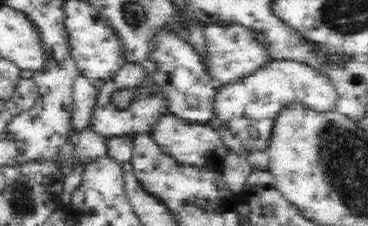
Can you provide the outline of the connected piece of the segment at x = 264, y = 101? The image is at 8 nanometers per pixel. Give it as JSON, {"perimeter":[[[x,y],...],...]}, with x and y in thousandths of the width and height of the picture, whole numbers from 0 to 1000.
{"perimeter":[[[742,261],[707,314],[641,363],[592,372],[587,394],[579,456],[584,518],[571,553],[598,580],[603,619],[622,659],[655,681],[674,642],[685,642],[685,655],[731,642],[750,527],[772,473],[804,456],[870,504],[910,491],[918,473],[918,403],[897,345],[851,296],[799,265]]]}

